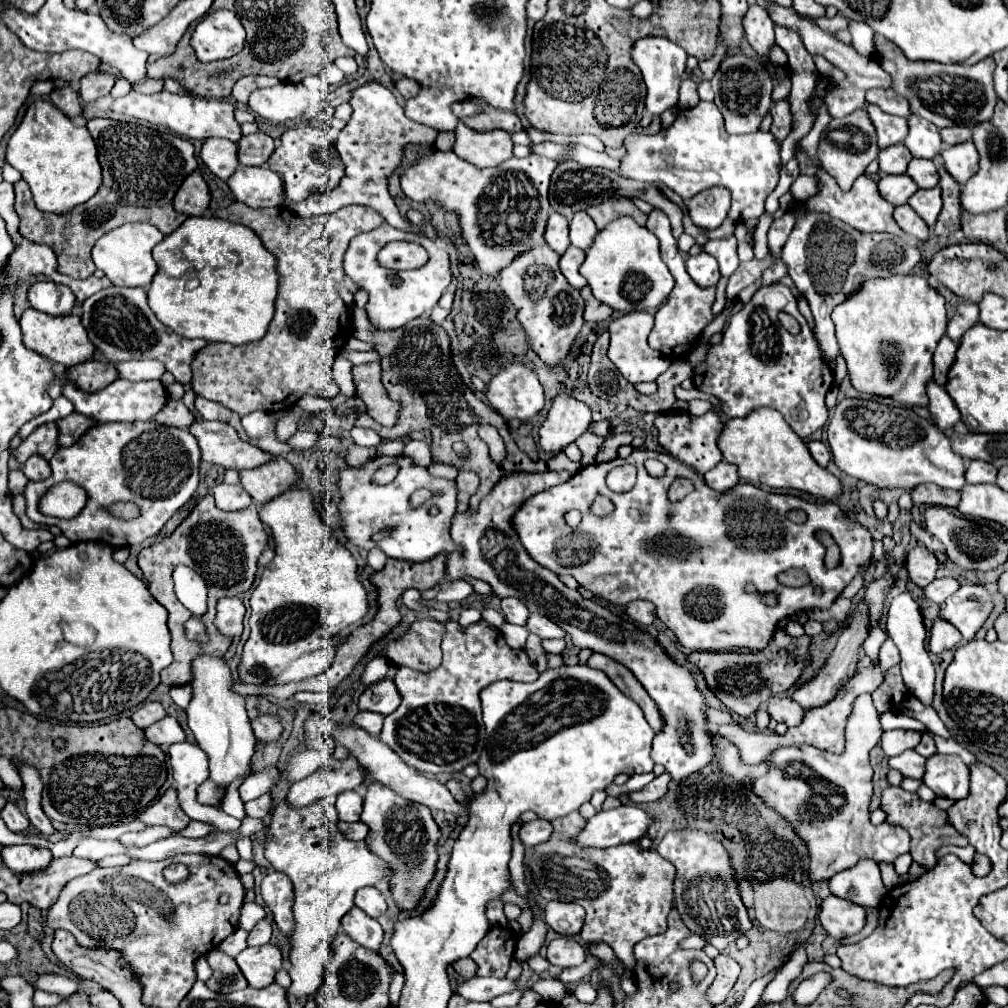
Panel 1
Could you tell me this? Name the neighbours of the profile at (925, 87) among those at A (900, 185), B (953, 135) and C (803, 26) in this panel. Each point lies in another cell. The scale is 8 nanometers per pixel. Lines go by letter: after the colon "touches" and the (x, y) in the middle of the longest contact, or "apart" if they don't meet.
A: apart
B: touches (956, 124)
C: touches (883, 70)

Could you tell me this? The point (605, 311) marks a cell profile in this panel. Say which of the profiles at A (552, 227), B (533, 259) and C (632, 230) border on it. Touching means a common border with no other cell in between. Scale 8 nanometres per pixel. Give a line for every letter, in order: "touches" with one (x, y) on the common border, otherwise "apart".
A: apart
B: touches (584, 305)
C: touches (598, 299)

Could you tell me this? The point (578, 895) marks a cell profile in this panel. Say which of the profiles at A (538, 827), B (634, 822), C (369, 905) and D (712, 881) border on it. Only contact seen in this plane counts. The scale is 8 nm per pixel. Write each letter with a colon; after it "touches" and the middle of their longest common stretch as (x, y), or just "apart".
A: touches (544, 841)
B: touches (585, 847)
C: apart
D: touches (674, 872)

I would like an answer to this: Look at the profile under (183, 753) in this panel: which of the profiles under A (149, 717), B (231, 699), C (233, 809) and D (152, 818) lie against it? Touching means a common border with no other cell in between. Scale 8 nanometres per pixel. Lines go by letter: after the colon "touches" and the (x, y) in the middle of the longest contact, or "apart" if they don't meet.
A: apart
B: touches (206, 758)
C: touches (228, 813)
D: touches (179, 803)

